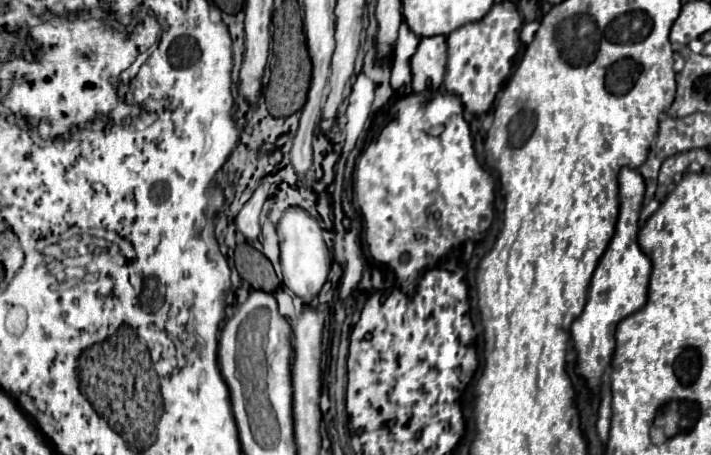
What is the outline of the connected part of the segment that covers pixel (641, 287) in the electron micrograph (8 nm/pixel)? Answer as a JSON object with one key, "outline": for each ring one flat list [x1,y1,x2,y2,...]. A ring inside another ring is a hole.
{"outline":[[623,167,619,173,619,221,615,226,615,235,609,241,603,257,597,263,597,269,591,277,587,305,583,313,571,325,571,337,577,349,577,373,589,381,589,387,597,387,601,383,605,367,609,367,613,349,615,349,615,327,627,315,639,311,647,299,647,285,651,275,651,261,639,249,639,213,645,195,645,181,637,169]]}

